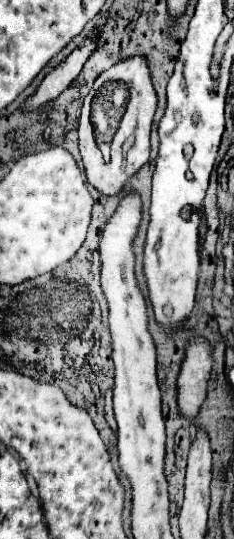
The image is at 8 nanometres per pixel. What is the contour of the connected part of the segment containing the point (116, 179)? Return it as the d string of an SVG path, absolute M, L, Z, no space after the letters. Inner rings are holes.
M134 55L132 59L120 61L118 65L112 65L110 69L100 73L100 77L94 81L90 93L84 97L80 123L78 123L78 147L80 147L80 155L82 155L82 163L84 163L88 183L94 185L94 189L100 191L102 195L106 195L106 197L118 195L124 189L124 185L148 163L148 159L150 159L150 129L152 129L152 119L154 119L154 113L156 113L156 105L158 105L158 97L156 97L156 89L152 85L148 59L144 55ZM112 79L124 81L128 85L130 101L128 101L126 113L120 121L120 127L114 135L114 141L110 145L110 163L104 163L102 153L100 153L96 141L94 141L94 131L92 131L92 123L90 123L90 103L92 103L98 87L102 83L112 81Z

